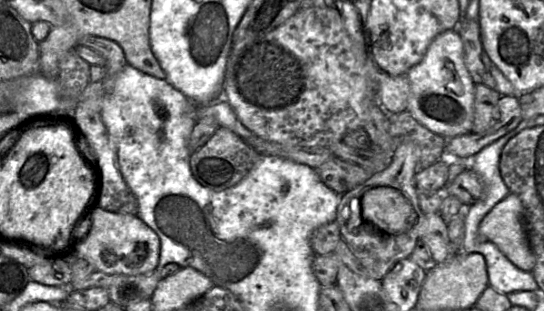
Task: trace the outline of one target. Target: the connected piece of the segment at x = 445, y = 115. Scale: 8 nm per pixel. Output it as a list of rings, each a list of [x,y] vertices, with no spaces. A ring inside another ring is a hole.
[[[456,28],[436,36],[424,58],[407,72],[406,77],[410,83],[406,112],[446,139],[472,132],[475,83],[465,65],[463,41]]]

